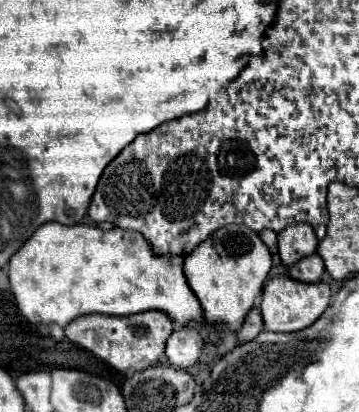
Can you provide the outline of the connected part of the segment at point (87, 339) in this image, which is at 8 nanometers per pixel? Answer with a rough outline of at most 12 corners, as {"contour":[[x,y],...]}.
{"contour":[[166,313],[84,315],[66,337],[116,371],[158,363]]}

